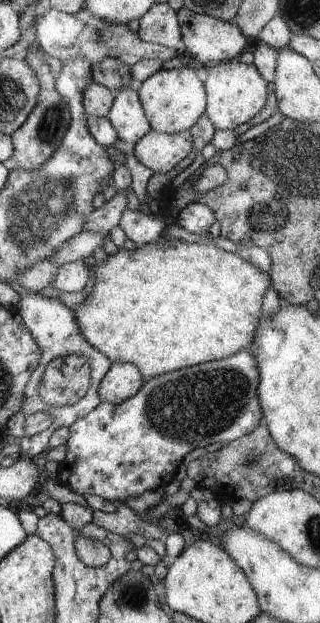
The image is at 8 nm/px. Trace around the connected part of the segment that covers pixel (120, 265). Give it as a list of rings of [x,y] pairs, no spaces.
[[[171,240],[168,243],[151,242],[138,246],[133,251],[121,248],[117,253],[111,254],[104,263],[90,261],[93,269],[92,282],[93,290],[86,299],[77,307],[76,318],[86,340],[92,346],[99,348],[111,361],[125,363],[131,362],[142,373],[143,379],[147,381],[151,377],[160,376],[181,368],[188,368],[205,362],[220,360],[237,352],[241,349],[249,349],[254,343],[254,331],[257,329],[262,318],[262,301],[265,292],[272,287],[270,275],[267,271],[260,270],[250,261],[242,258],[237,253],[227,252],[209,244],[198,244]]]

